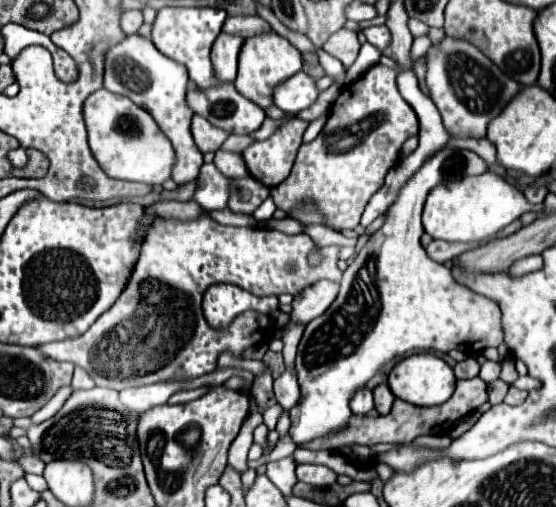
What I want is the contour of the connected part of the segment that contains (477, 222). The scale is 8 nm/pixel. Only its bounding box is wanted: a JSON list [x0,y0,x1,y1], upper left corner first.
[422,173,532,243]

